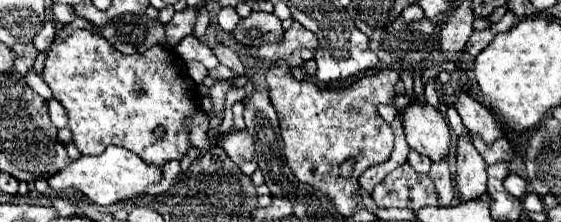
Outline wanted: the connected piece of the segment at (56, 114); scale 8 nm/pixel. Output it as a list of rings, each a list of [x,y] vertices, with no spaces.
[[[54,97],[48,101],[48,109],[50,109],[50,119],[52,123],[60,129],[60,127],[66,127],[68,125],[68,115],[66,115],[66,109],[62,107],[60,101],[56,101]]]

